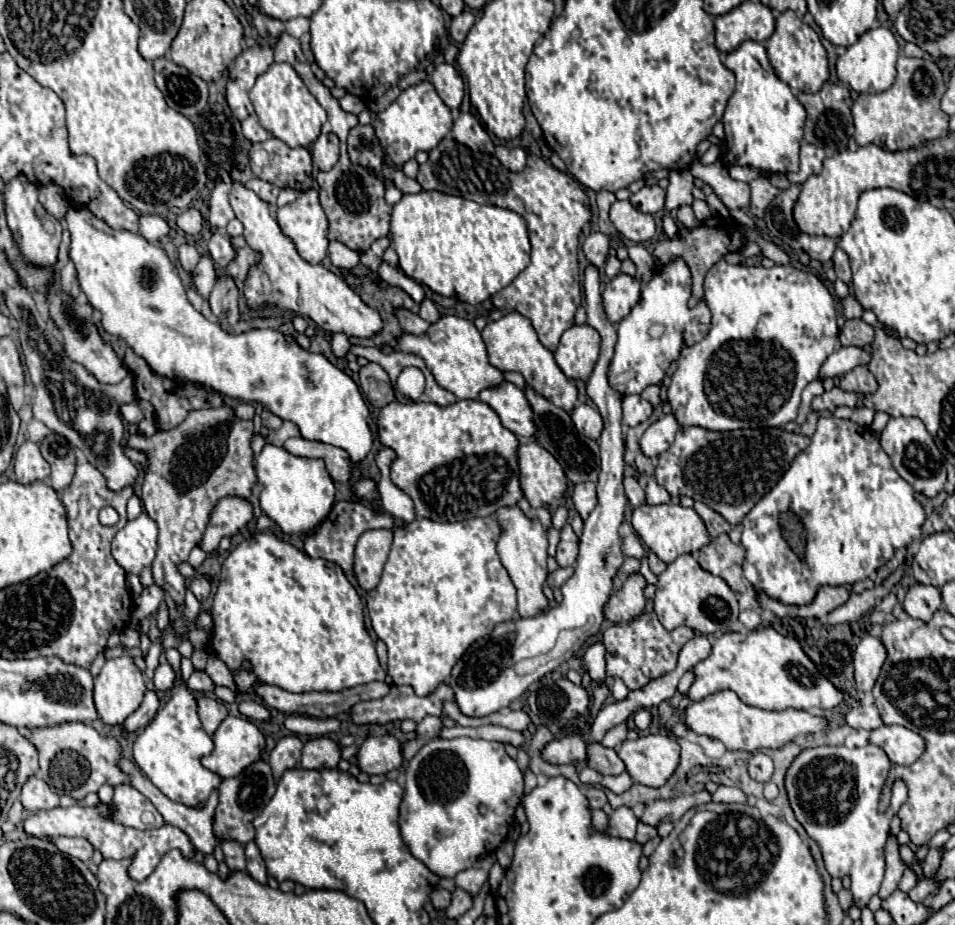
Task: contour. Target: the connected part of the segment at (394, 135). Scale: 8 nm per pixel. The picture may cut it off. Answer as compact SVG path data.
M423 80L415 86L409 86L399 94L395 102L391 102L383 112L377 114L377 120L373 122L377 140L391 162L401 168L405 162L413 160L417 152L421 150L433 150L449 132L453 126L451 110L443 104L439 94L435 92L435 86L429 80Z

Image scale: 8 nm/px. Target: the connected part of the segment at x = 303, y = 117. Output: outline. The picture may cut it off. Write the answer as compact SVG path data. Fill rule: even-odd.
M273 62L267 68L267 72L263 72L257 78L249 96L251 96L251 102L255 106L261 126L291 148L313 144L321 132L321 124L327 118L325 110L319 106L315 96L307 90L307 86L303 84L303 80L299 78L299 74L295 72L291 64Z

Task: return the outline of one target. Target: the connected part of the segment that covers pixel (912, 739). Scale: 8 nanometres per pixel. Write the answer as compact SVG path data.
M905 726L875 728L871 730L869 742L883 748L891 764L901 764L901 766L913 764L923 754L925 748L923 738Z

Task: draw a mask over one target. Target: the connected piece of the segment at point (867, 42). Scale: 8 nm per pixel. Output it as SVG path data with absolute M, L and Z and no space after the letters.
M883 26L871 28L863 36L859 36L859 40L837 58L837 64L835 64L837 78L841 84L849 86L851 90L855 90L859 94L885 92L895 80L897 54L899 54L899 44L897 44L895 36L891 34L891 30L883 28Z

